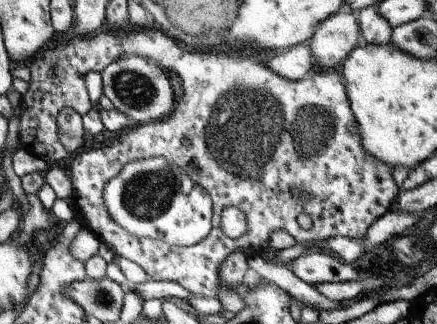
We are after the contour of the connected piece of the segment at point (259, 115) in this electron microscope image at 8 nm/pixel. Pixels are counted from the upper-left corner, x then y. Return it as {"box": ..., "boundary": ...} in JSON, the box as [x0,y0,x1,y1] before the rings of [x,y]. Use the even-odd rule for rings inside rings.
{"box":[17,23,400,298],"boundary":[[[151,23],[143,27],[132,26],[130,29],[113,29],[104,25],[87,35],[72,32],[67,39],[62,36],[53,39],[40,54],[36,54],[28,62],[28,87],[20,97],[17,140],[22,148],[39,156],[47,164],[67,156],[68,153],[57,138],[56,114],[64,106],[82,102],[82,96],[88,96],[84,88],[86,72],[100,72],[109,62],[129,54],[150,59],[167,73],[177,74],[181,78],[184,92],[182,100],[174,104],[168,116],[132,125],[121,132],[119,139],[114,140],[110,146],[88,151],[75,158],[70,176],[73,188],[71,206],[80,214],[84,228],[93,232],[99,242],[102,240],[110,244],[114,248],[114,255],[138,264],[148,278],[175,282],[192,295],[208,298],[217,290],[219,264],[231,252],[243,252],[246,260],[259,254],[266,248],[271,232],[276,229],[286,231],[297,244],[304,247],[308,247],[308,243],[336,236],[364,240],[362,238],[366,236],[368,227],[389,210],[389,205],[400,192],[400,188],[392,181],[393,166],[380,162],[361,145],[358,125],[351,111],[339,68],[312,69],[306,76],[293,81],[281,77],[261,63],[266,60],[266,55],[260,52],[246,52],[246,56],[238,51],[230,51],[228,54],[210,49],[188,52]],[[151,156],[163,156],[165,161],[174,161],[183,171],[189,172],[190,180],[208,193],[213,210],[211,231],[196,244],[186,248],[175,247],[158,239],[137,237],[120,228],[107,215],[102,196],[104,183],[116,176],[123,164]],[[292,187],[303,188],[305,196],[295,199],[291,195]],[[226,207],[236,207],[245,216],[246,230],[236,240],[227,237],[220,226],[220,213]],[[298,214],[310,216],[310,228],[304,230],[298,226]]]}

